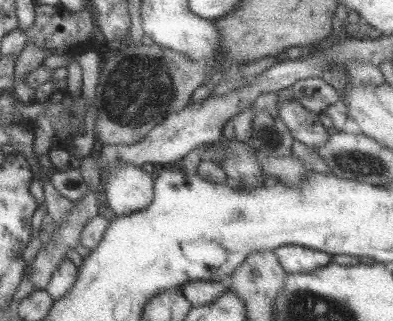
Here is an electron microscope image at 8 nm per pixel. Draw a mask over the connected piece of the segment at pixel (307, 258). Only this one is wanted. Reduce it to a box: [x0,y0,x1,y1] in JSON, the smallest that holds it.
[274,245,331,274]

